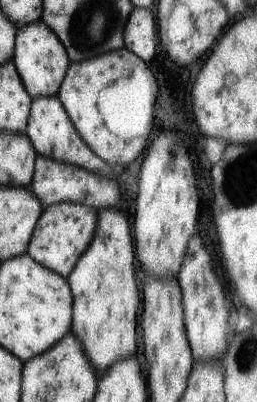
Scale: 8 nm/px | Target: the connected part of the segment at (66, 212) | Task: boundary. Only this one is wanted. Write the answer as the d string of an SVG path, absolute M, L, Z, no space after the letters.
M56 203L51 207L44 207L29 240L27 253L43 267L67 277L77 259L87 251L89 243L93 241L97 229L97 212L94 207L81 203Z

